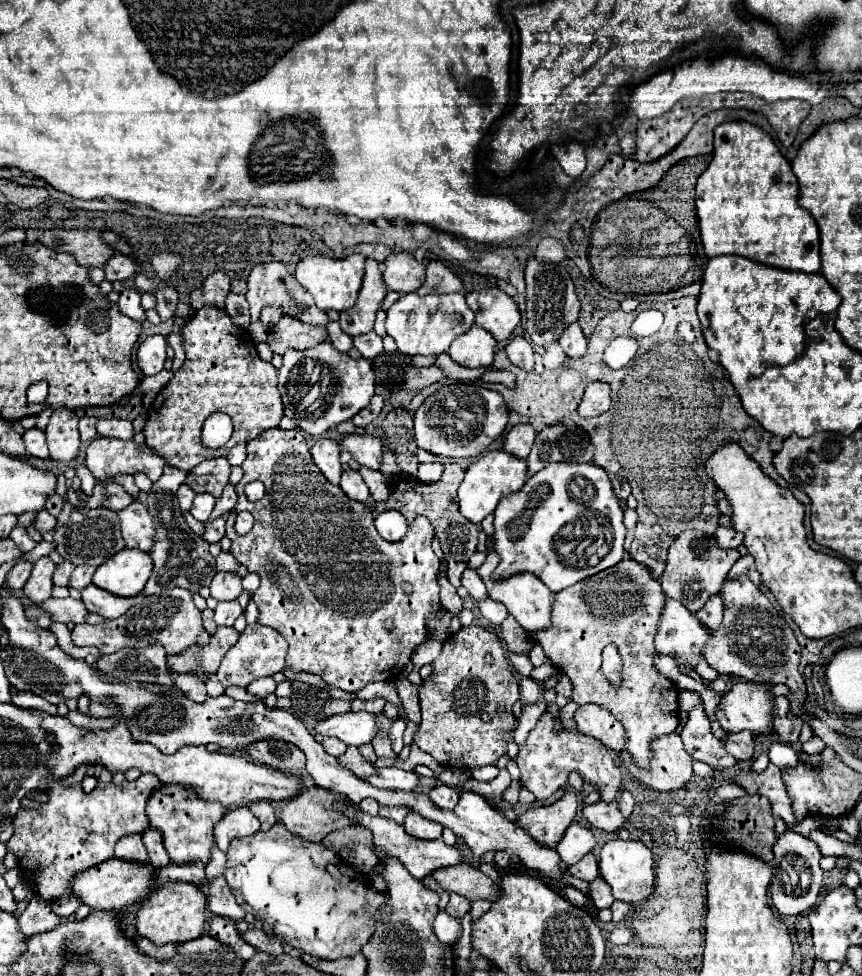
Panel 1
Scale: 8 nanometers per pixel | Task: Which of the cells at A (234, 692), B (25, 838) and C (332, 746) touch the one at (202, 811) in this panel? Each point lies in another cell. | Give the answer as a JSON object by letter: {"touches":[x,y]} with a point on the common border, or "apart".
{"A":"apart","B":{"touches":[146,805]},"C":"apart"}

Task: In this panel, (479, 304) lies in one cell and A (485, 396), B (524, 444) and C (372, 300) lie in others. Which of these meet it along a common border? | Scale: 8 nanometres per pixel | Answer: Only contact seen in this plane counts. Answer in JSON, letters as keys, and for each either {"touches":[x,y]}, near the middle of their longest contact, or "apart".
{"A":"apart","B":"apart","C":"apart"}

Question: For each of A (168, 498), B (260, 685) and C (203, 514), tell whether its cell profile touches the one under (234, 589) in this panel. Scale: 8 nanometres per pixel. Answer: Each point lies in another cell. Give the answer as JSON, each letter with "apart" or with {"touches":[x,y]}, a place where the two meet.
{"A":{"touches":[211,578]},"B":"apart","C":"apart"}

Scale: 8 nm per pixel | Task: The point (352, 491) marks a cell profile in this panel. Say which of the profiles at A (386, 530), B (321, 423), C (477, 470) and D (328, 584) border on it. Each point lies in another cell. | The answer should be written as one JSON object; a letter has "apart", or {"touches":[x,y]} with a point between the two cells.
{"A":"apart","B":"apart","C":"apart","D":{"touches":[348,497]}}

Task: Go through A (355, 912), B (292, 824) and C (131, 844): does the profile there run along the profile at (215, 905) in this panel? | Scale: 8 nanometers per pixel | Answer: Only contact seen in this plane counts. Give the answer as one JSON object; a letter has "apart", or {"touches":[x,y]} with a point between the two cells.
{"A":{"touches":[233,895]},"B":"apart","C":"apart"}

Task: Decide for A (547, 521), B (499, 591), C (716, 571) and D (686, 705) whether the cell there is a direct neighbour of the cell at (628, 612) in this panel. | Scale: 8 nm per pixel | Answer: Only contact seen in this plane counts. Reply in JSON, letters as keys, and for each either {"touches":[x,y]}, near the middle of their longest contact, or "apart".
{"A":{"touches":[591,576]},"B":{"touches":[550,617]},"C":{"touches":[662,589]},"D":{"touches":[678,702]}}

